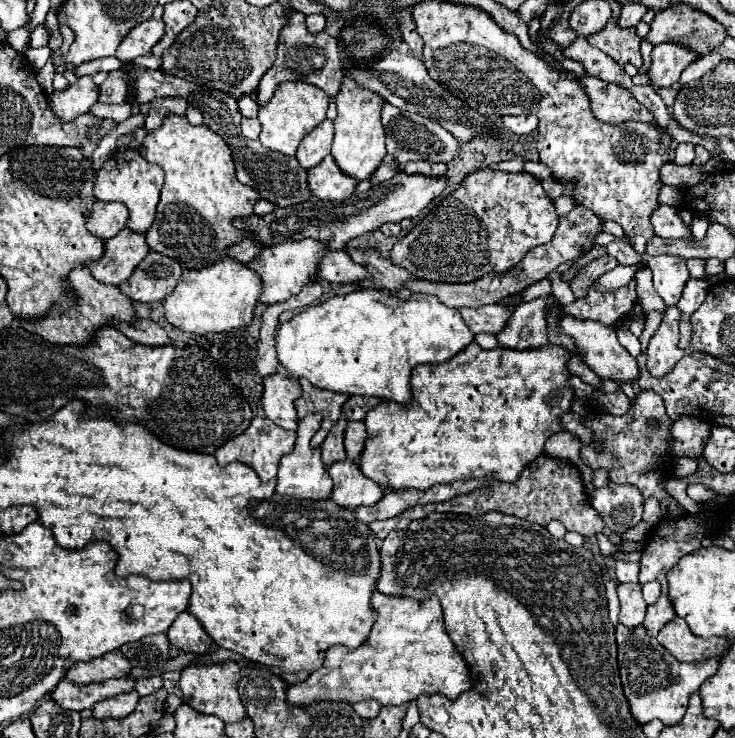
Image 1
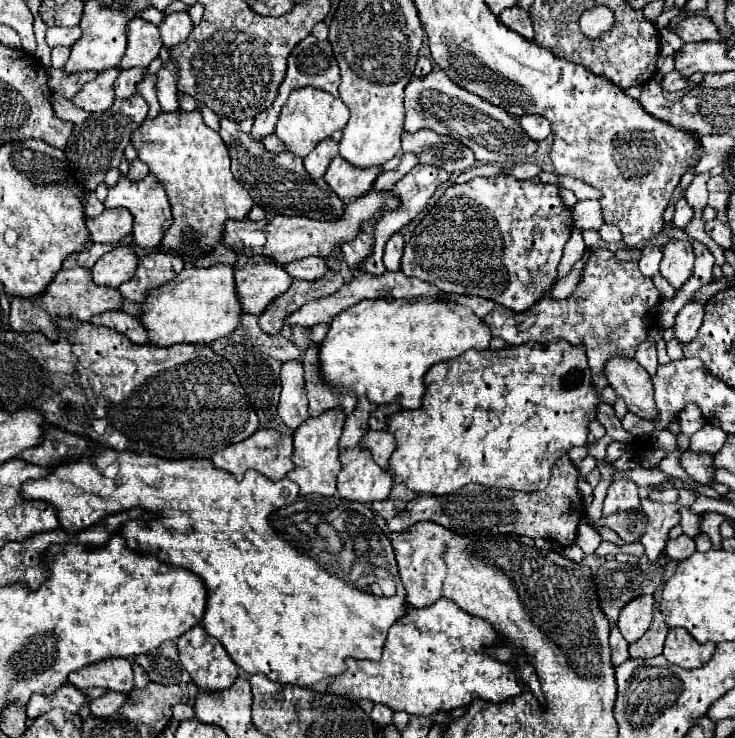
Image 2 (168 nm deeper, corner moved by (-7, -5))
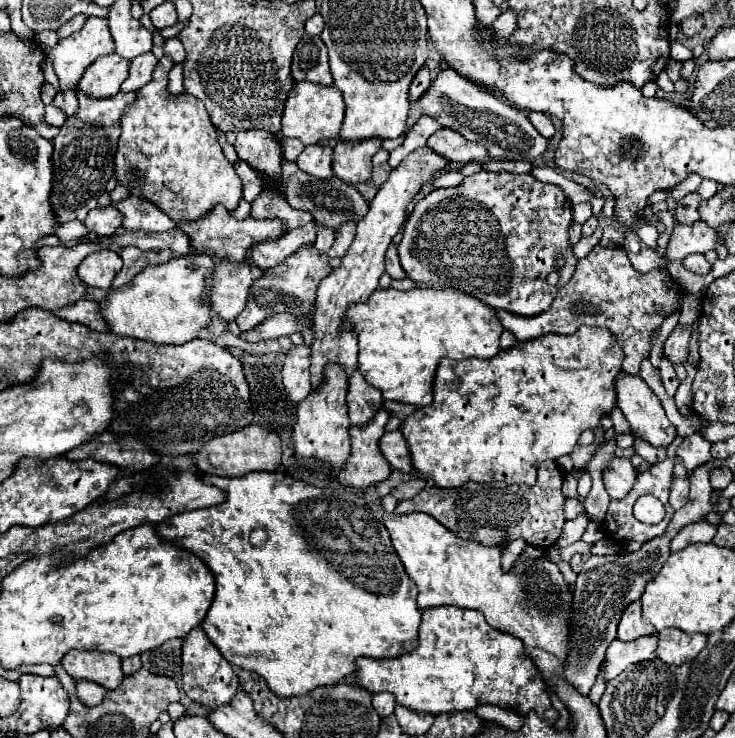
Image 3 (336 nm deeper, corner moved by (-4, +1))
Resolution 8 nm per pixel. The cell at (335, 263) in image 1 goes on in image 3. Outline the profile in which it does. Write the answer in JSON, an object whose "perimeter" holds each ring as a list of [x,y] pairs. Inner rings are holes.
{"perimeter":[[[311,221],[309,225],[303,225],[301,229],[291,229],[279,241],[263,241],[263,243],[255,245],[249,251],[247,263],[253,263],[261,269],[273,269],[273,267],[281,265],[289,255],[297,253],[299,247],[311,245],[313,237],[317,237],[317,227]]]}

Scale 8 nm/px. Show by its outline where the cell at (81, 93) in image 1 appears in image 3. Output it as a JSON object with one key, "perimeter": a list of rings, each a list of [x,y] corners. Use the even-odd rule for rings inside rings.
{"perimeter":[[[117,53],[99,57],[89,65],[83,79],[79,81],[79,91],[91,99],[109,99],[117,95],[121,83],[129,73],[129,61]]]}

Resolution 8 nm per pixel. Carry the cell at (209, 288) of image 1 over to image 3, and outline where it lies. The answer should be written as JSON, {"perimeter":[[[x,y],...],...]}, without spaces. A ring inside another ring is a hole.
{"perimeter":[[[213,255],[175,257],[163,265],[149,265],[127,287],[115,289],[107,301],[101,303],[101,313],[117,335],[135,337],[141,341],[165,345],[187,343],[205,329],[213,311],[209,311],[209,285],[213,285]]]}

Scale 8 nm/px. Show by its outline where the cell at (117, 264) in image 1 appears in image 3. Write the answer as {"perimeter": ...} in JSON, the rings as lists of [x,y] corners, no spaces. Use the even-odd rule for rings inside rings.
{"perimeter":[[[103,249],[83,259],[77,267],[79,279],[89,287],[111,289],[113,277],[121,271],[121,255],[111,249]]]}

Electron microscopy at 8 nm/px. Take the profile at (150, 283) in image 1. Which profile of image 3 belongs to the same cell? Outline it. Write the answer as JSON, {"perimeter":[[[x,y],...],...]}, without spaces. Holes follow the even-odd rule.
{"perimeter":[[[125,247],[119,255],[123,259],[123,269],[113,279],[113,287],[115,289],[127,285],[147,265],[159,265],[159,263],[165,263],[165,261],[169,261],[169,259],[175,257],[173,251],[141,251],[137,247]]]}

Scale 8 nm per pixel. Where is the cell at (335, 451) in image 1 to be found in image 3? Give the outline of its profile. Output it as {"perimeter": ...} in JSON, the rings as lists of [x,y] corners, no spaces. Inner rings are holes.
{"perimeter":[[[359,371],[353,373],[349,379],[349,391],[347,391],[347,403],[349,403],[349,419],[351,425],[365,425],[371,421],[371,417],[381,409],[381,391],[371,387]]]}

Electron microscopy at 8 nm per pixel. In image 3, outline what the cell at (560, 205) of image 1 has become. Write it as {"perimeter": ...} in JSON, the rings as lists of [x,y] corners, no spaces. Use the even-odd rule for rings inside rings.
{"perimeter":[[[589,203],[573,205],[573,221],[577,221],[577,223],[585,223],[591,215],[593,215],[593,213],[591,213],[591,205],[589,205]]]}

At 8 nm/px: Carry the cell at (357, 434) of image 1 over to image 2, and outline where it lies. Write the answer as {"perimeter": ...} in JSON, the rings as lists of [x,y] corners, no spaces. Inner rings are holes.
{"perimeter":[[[370,429],[368,435],[364,435],[360,445],[372,453],[374,461],[382,469],[388,469],[388,459],[392,455],[392,451],[396,449],[396,439],[394,439],[392,433],[388,433],[388,431],[372,431]]]}

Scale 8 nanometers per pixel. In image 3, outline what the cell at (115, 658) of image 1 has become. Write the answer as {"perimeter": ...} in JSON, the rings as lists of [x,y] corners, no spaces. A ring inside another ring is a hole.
{"perimeter":[[[69,651],[63,661],[61,661],[61,667],[73,677],[77,675],[79,679],[85,679],[85,681],[93,681],[93,683],[99,683],[103,685],[105,689],[117,689],[123,681],[123,671],[121,671],[121,659],[113,653],[97,653],[97,651]]]}

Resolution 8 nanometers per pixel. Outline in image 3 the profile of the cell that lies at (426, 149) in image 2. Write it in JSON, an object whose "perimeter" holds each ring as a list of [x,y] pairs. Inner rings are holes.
{"perimeter":[[[439,129],[429,137],[427,147],[431,147],[435,153],[445,157],[451,163],[469,163],[469,161],[485,161],[487,151],[483,145],[467,141],[459,133],[451,129]]]}

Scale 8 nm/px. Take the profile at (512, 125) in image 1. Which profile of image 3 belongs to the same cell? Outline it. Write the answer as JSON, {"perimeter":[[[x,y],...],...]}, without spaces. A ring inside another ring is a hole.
{"perimeter":[[[531,111],[527,117],[529,117],[529,121],[533,123],[533,127],[535,127],[543,137],[551,137],[551,135],[555,133],[555,127],[553,127],[551,119],[549,119],[545,113],[533,113],[533,111]]]}

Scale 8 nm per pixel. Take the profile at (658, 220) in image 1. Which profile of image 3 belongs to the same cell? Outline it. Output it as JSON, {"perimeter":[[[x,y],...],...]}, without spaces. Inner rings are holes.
{"perimeter":[[[695,253],[687,256],[687,259],[683,261],[685,269],[691,271],[691,273],[699,273],[699,275],[705,275],[711,271],[711,263],[705,261],[703,254]]]}

